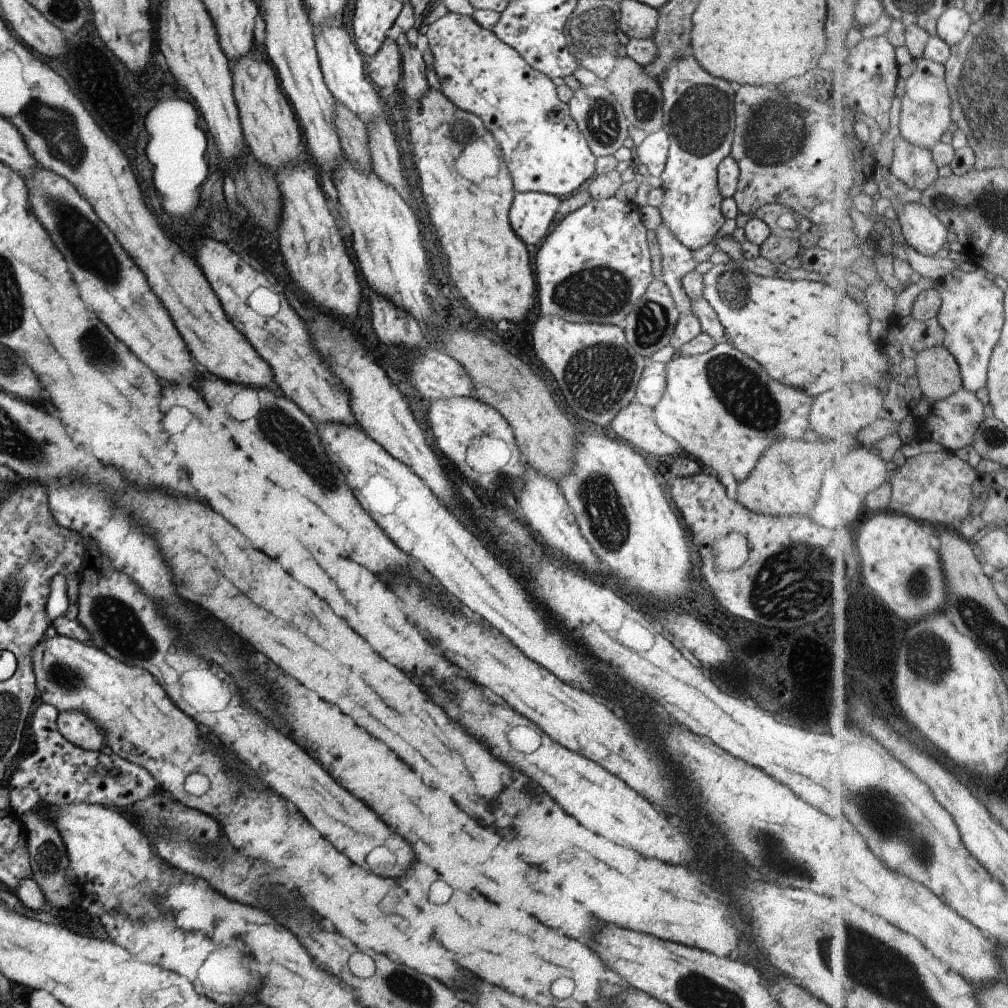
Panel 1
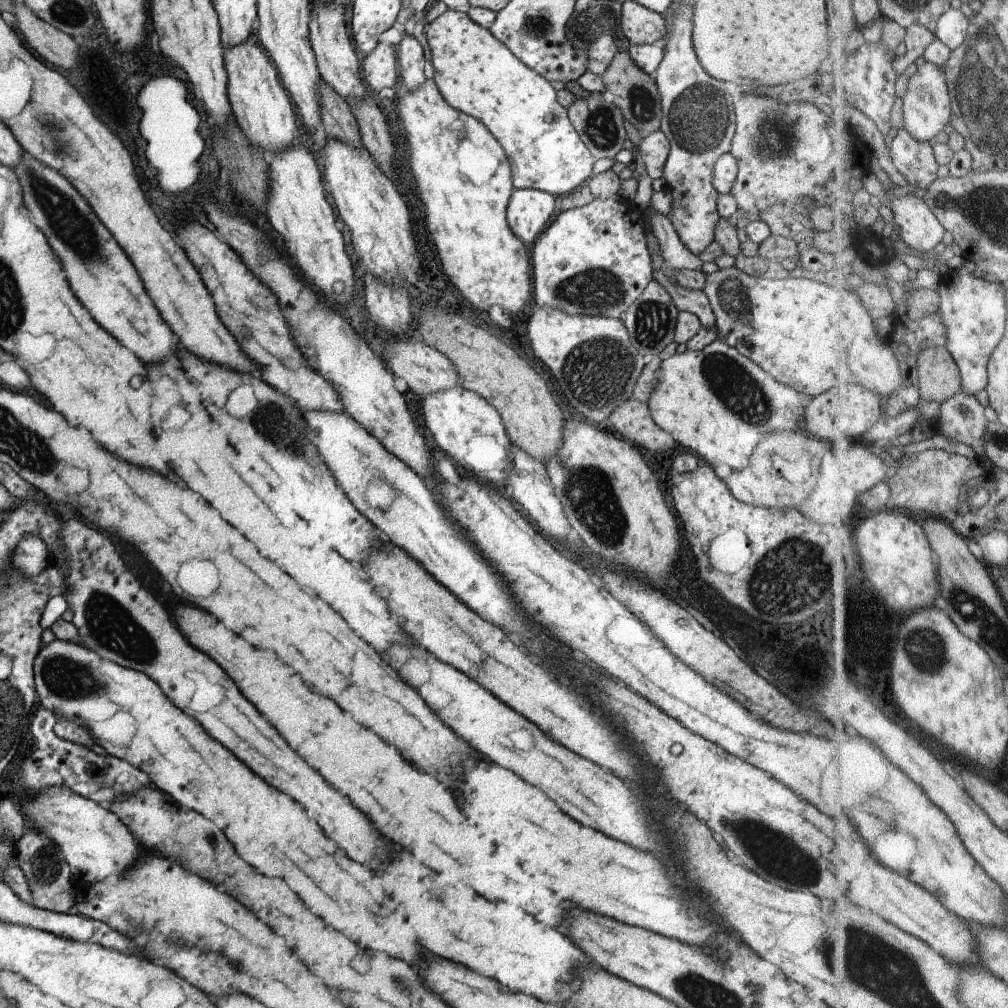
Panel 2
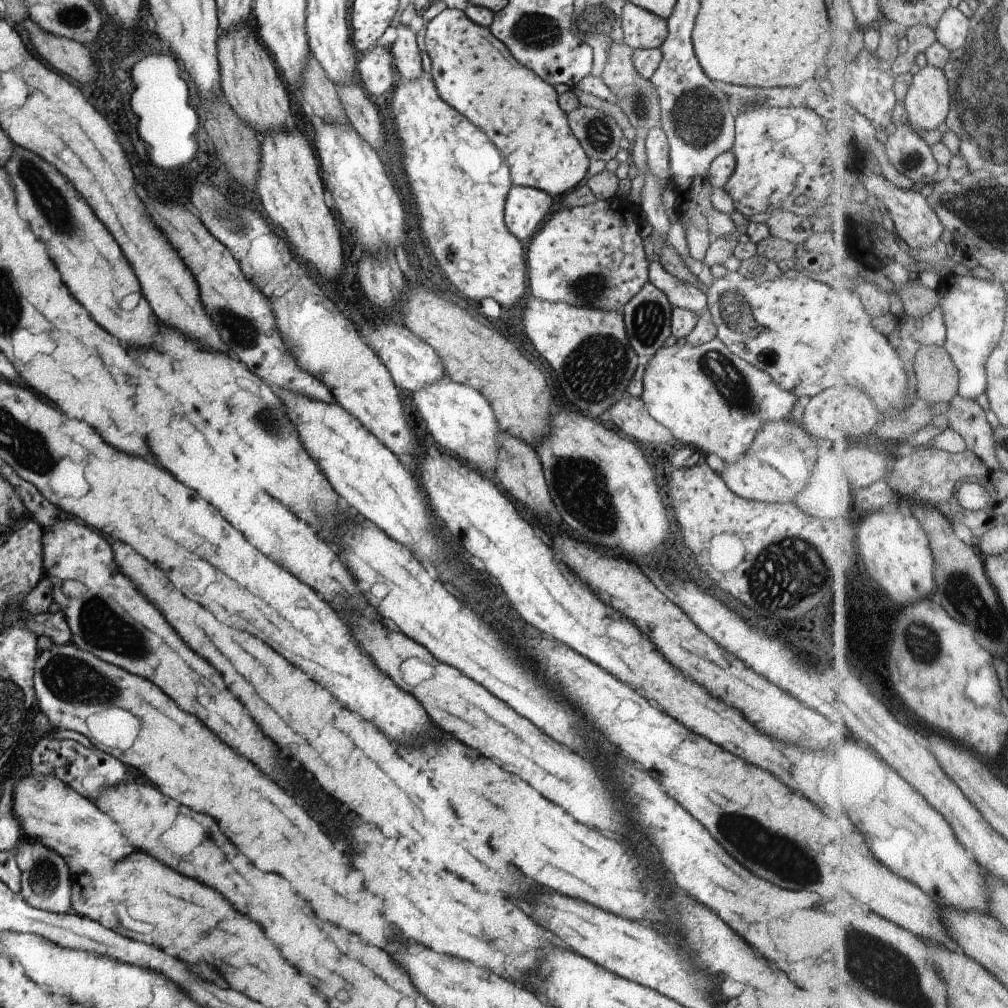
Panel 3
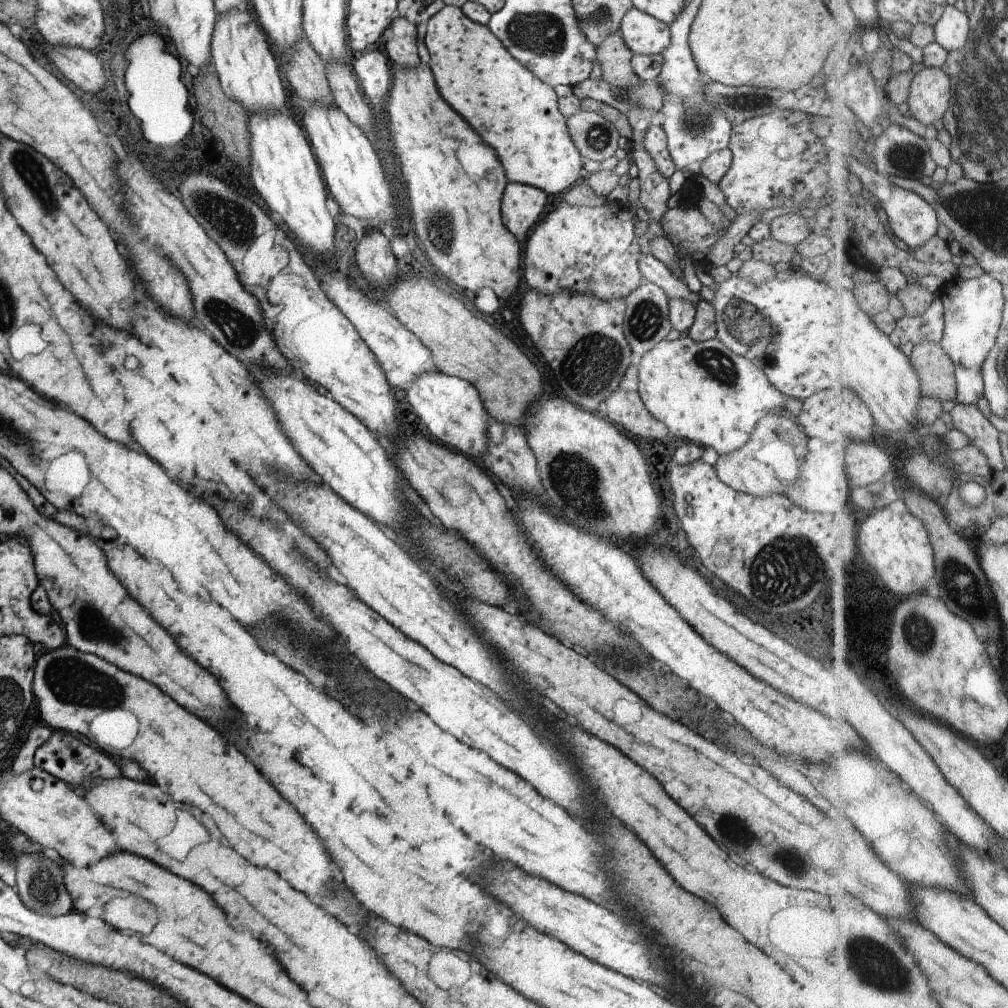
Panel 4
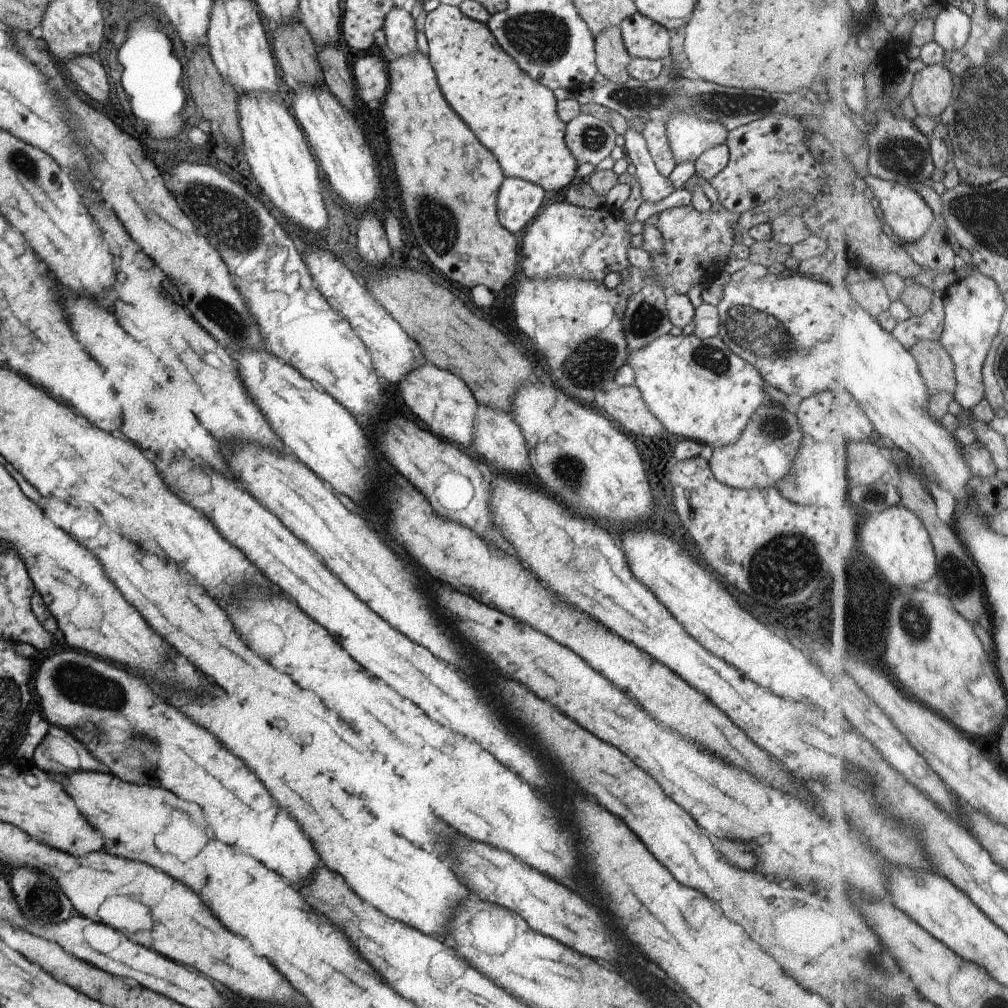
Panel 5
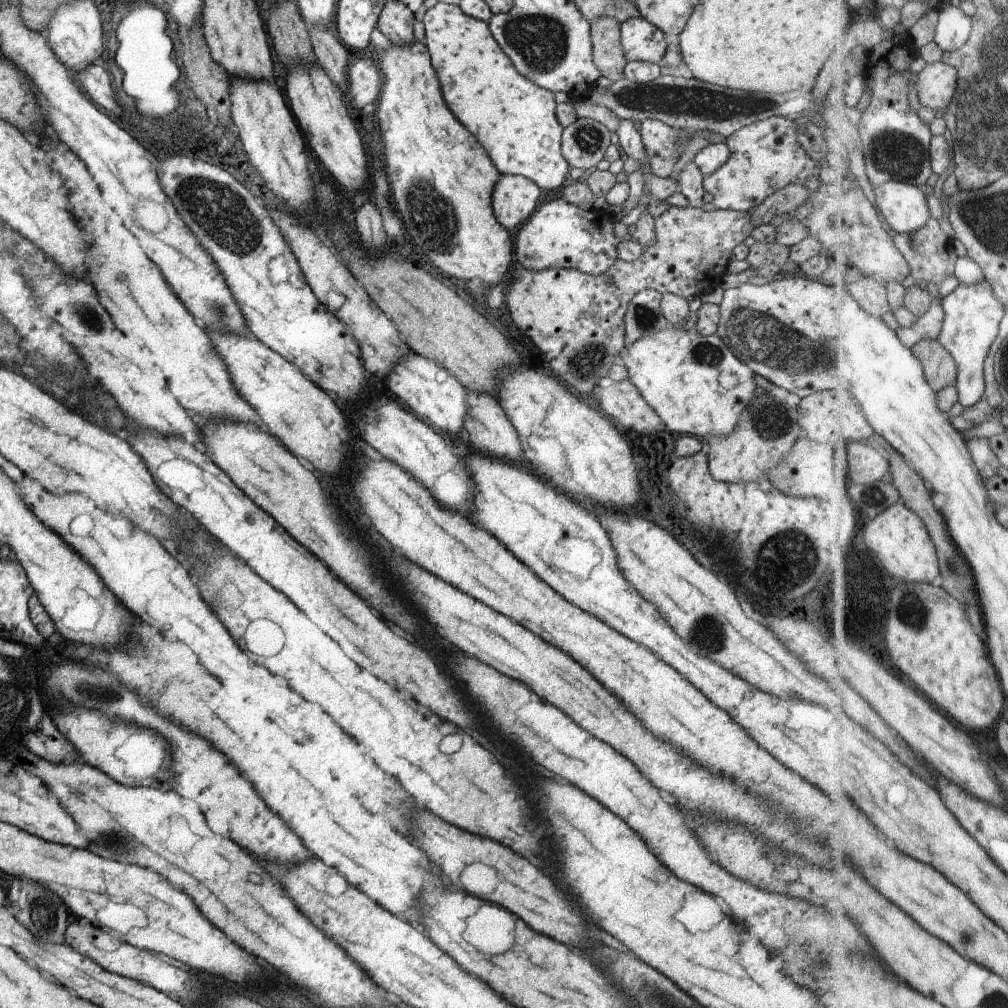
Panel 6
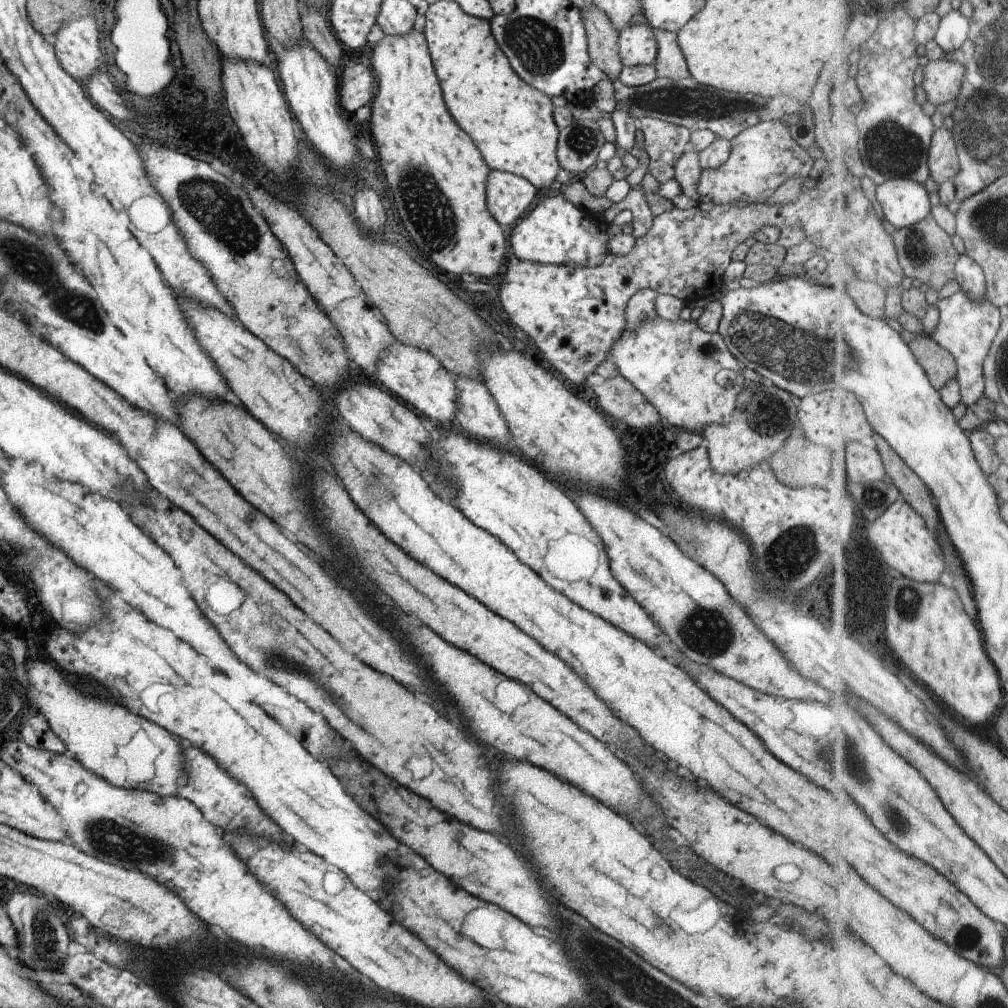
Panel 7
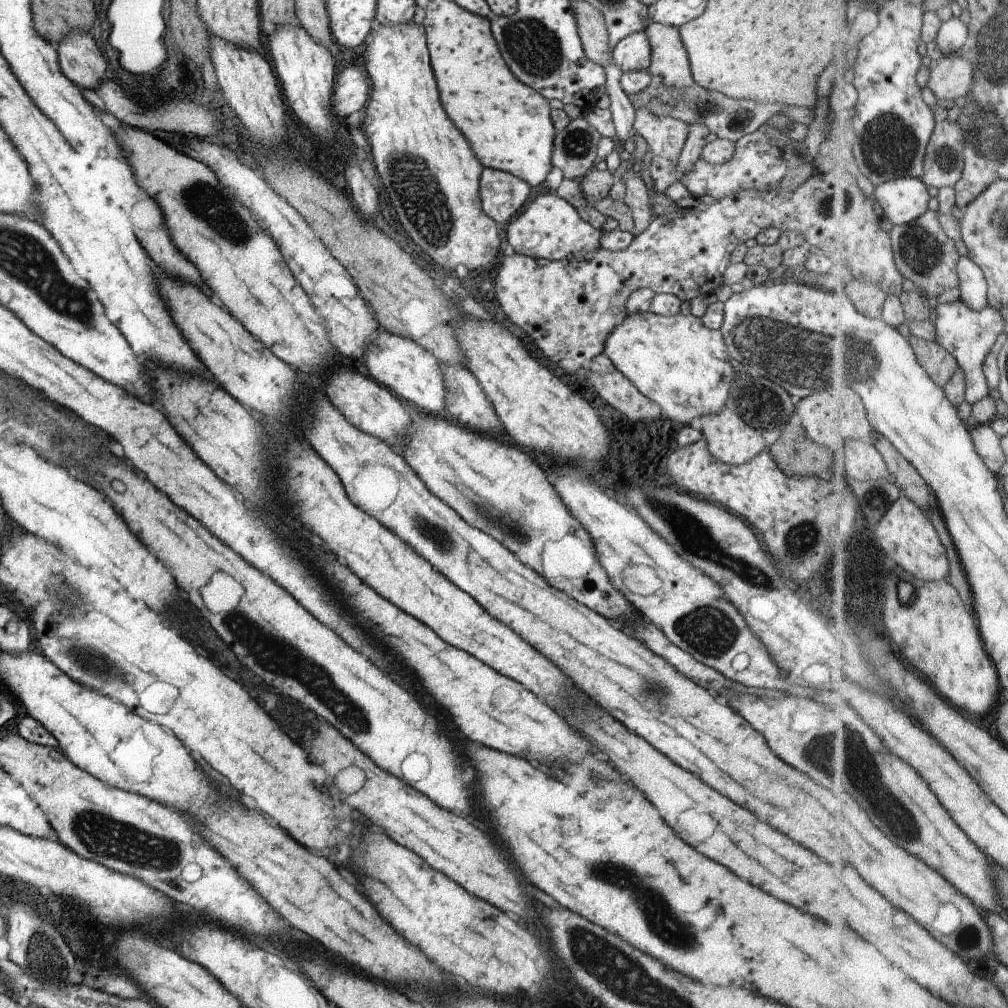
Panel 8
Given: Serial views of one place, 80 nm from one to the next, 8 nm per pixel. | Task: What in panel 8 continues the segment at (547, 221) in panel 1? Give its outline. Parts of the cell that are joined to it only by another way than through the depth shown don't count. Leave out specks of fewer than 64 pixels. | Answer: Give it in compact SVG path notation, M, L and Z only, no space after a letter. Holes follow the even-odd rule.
M484 167L479 193L484 214L498 224L506 224L524 208L530 196L530 185L509 172Z

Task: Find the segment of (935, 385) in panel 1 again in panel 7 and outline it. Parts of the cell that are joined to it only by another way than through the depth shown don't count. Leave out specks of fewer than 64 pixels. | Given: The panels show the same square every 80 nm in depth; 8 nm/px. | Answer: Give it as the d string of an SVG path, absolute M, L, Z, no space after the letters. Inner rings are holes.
M932 336L916 337L910 343L919 361L927 368L936 388L942 390L959 376L959 360Z

